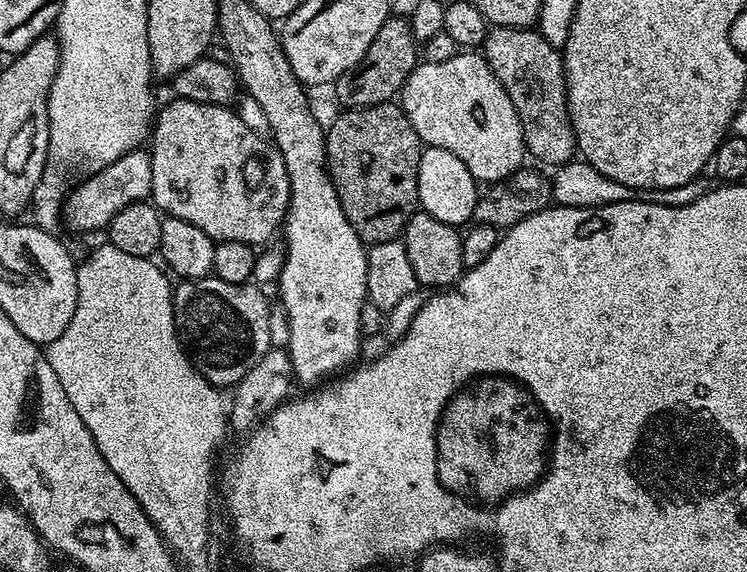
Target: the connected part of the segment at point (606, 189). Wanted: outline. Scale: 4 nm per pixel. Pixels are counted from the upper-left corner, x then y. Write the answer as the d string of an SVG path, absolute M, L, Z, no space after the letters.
M573 158L567 164L561 164L551 173L552 199L561 208L601 208L614 202L650 202L651 204L693 204L700 196L710 191L707 175L701 174L688 184L670 190L642 190L622 186L622 182L614 182L614 178L606 178L594 166L590 166L583 158Z

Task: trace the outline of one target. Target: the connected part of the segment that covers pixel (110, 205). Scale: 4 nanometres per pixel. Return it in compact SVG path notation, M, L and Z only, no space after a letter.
M147 151L127 152L118 162L106 166L101 172L83 177L76 189L67 193L62 204L62 220L76 232L96 232L107 229L114 214L126 206L147 201L152 195L152 157Z

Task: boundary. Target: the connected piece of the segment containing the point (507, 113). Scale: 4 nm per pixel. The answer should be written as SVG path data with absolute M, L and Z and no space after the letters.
M460 50L454 58L437 64L417 63L416 69L410 74L410 78L406 78L400 90L398 103L410 126L414 126L421 145L450 150L450 154L462 161L477 182L484 183L485 180L485 185L491 186L499 180L505 180L507 176L513 176L525 163L526 149L518 110L514 110L510 94L506 94L502 82L494 78L494 70L490 70L479 51Z

